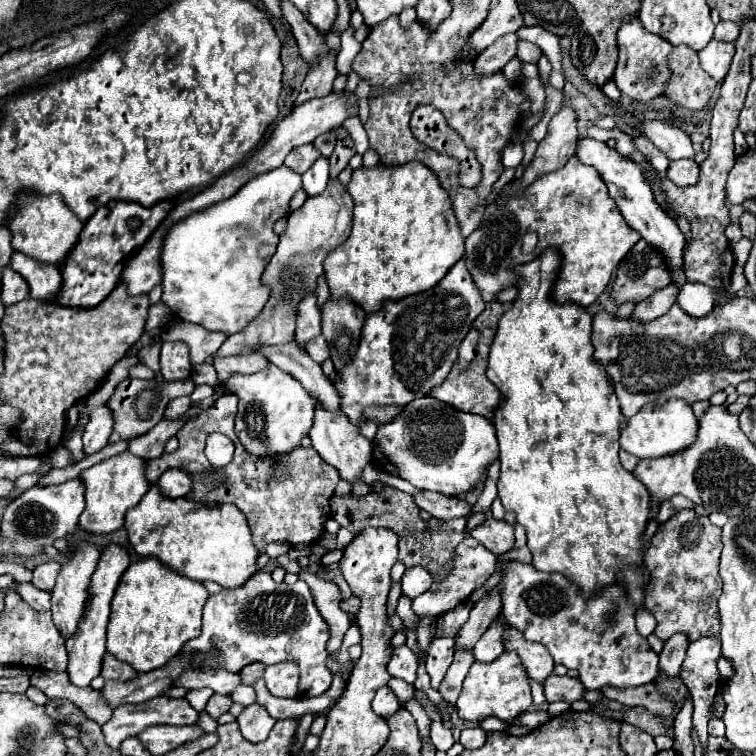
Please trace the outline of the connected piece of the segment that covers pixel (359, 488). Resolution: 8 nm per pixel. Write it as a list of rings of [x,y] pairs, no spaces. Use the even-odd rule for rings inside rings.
[[[315,401],[315,417],[313,417],[313,429],[309,431],[309,437],[313,441],[313,447],[317,449],[317,453],[321,455],[323,461],[327,461],[329,465],[337,467],[341,479],[345,481],[353,481],[353,495],[355,497],[363,497],[369,493],[369,487],[365,483],[359,481],[363,467],[371,461],[371,441],[361,437],[359,429],[349,421],[349,417],[345,413],[329,413],[325,409],[321,409],[321,403]]]

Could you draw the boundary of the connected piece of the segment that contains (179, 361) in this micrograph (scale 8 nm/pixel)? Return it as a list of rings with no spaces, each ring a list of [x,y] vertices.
[[[161,343],[161,375],[164,373],[166,381],[187,379],[191,375],[192,367],[189,347],[185,343]]]

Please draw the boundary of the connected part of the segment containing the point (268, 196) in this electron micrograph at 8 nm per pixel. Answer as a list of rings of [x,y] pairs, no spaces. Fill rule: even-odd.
[[[281,165],[257,175],[221,205],[193,213],[169,229],[161,253],[161,299],[179,319],[233,335],[261,313],[269,299],[269,287],[263,287],[261,275],[279,241],[273,225],[285,215],[297,189],[301,189],[301,175]]]

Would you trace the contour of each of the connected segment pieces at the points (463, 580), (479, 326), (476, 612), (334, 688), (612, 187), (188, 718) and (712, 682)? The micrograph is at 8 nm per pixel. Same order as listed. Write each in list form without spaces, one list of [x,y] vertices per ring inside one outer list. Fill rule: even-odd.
[[[461,543],[455,551],[455,563],[453,563],[453,569],[451,569],[449,577],[445,577],[443,581],[433,581],[429,591],[425,591],[417,599],[413,599],[415,615],[417,617],[423,617],[423,615],[441,617],[445,611],[449,611],[449,609],[457,607],[459,603],[463,603],[475,589],[479,589],[493,575],[495,561],[497,561],[497,557],[491,551],[487,551],[483,545],[469,547],[467,543]]]
[[[493,301],[485,307],[485,311],[477,317],[477,321],[471,325],[471,331],[463,339],[463,343],[459,347],[457,363],[453,365],[447,379],[429,393],[431,397],[435,397],[443,403],[449,403],[459,411],[485,415],[489,421],[493,419],[493,409],[497,409],[497,405],[501,403],[503,397],[501,397],[499,389],[487,379],[487,359],[489,359],[489,349],[491,349],[493,337],[497,333],[497,321],[501,319],[501,315],[503,315],[503,303],[499,303],[499,301]]]
[[[493,587],[485,597],[481,597],[469,615],[469,621],[461,627],[461,631],[455,637],[457,649],[473,649],[477,639],[489,629],[489,625],[501,615],[501,593],[497,593],[497,587]]]
[[[339,673],[333,674],[333,681],[329,689],[320,696],[313,698],[293,698],[285,699],[273,697],[269,693],[269,689],[265,687],[265,681],[259,679],[255,683],[255,691],[257,691],[257,703],[267,709],[267,713],[273,719],[293,719],[293,717],[301,717],[305,713],[325,713],[333,703],[338,700],[343,693],[345,687],[343,678]]]
[[[589,137],[581,139],[577,143],[577,159],[599,171],[601,179],[607,183],[611,199],[617,203],[617,207],[619,207],[621,215],[625,217],[625,221],[629,223],[629,227],[635,229],[641,235],[643,241],[647,241],[653,249],[657,249],[665,257],[665,265],[671,271],[671,283],[681,289],[687,281],[687,277],[683,273],[683,259],[681,259],[683,257],[683,247],[685,247],[685,237],[679,231],[677,223],[657,205],[651,187],[643,179],[641,167],[637,163],[625,159],[623,155],[619,155],[615,149],[607,147],[605,143],[589,139]]]
[[[163,695],[139,705],[121,705],[103,725],[105,741],[111,749],[119,749],[121,741],[139,735],[151,725],[193,725],[199,713],[185,699],[167,699]]]
[[[701,637],[699,641],[693,641],[689,645],[687,657],[685,657],[683,665],[681,665],[681,679],[689,687],[689,693],[693,697],[693,705],[695,705],[693,727],[695,727],[695,731],[699,735],[703,753],[705,753],[705,741],[709,737],[709,733],[707,733],[707,715],[709,715],[709,709],[711,709],[711,701],[719,693],[719,689],[723,687],[723,677],[721,677],[721,673],[717,669],[719,657],[721,657],[721,639],[719,637]]]

